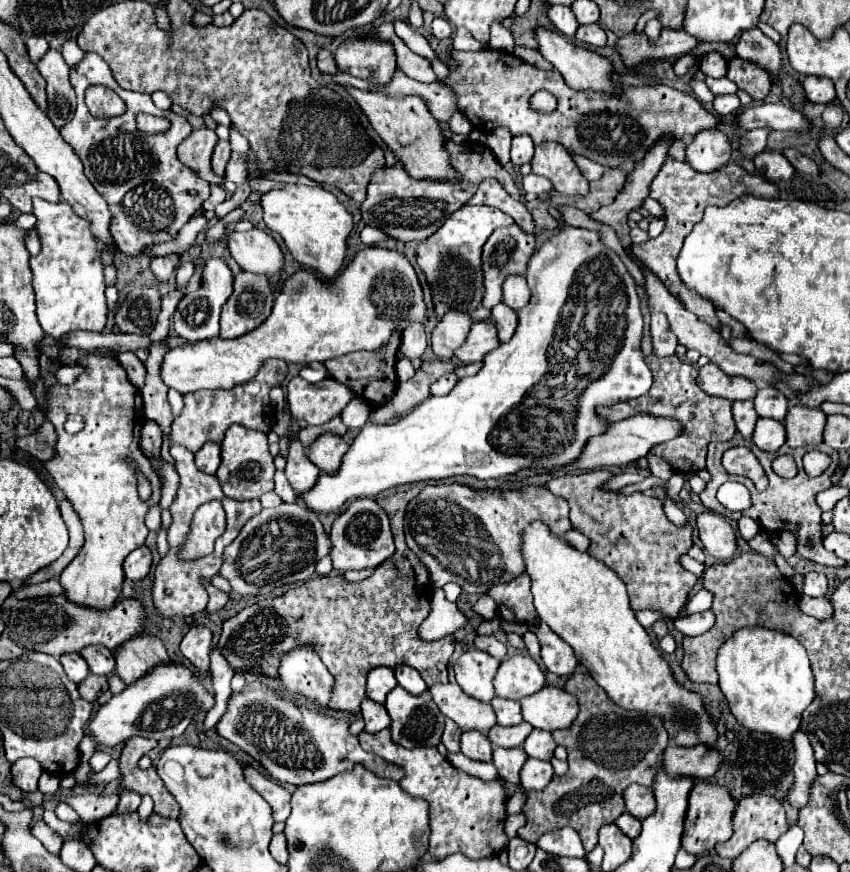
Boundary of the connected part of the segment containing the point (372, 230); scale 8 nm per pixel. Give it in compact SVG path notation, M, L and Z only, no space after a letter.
M365 226L365 228L361 230L361 240L363 240L363 244L367 244L367 246L375 246L375 244L379 244L379 242L389 240L389 236L387 236L381 228L377 228L377 226Z

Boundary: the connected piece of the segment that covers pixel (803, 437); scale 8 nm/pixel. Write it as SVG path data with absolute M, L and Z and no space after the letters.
M791 406L785 416L785 430L787 430L787 446L817 446L823 442L823 428L827 416L819 408L809 406Z

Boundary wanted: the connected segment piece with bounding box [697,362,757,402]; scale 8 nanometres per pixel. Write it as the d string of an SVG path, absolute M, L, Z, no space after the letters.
M713 362L705 364L699 370L697 382L707 394L719 396L719 398L727 398L731 402L749 400L749 398L755 398L755 394L757 394L757 384L753 384L751 380L741 378L741 376L727 376Z

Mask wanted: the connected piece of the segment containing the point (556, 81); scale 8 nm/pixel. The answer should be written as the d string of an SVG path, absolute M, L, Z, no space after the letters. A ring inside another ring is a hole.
M451 50L451 58L457 62L457 68L449 70L443 84L453 90L457 108L481 132L487 134L497 126L507 126L513 136L525 132L535 144L555 140L567 150L609 168L633 166L637 158L643 158L649 146L665 134L681 140L717 126L717 118L707 112L699 100L665 84L639 88L623 86L621 94L573 90L565 84L557 70L539 70L501 50ZM539 90L549 90L557 98L555 112L537 112L529 106L531 96Z

